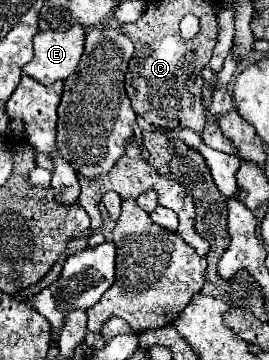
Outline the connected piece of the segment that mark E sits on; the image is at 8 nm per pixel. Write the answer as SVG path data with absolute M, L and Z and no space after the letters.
M76 24L66 32L38 32L34 36L34 58L22 72L44 86L56 80L66 80L74 74L84 52L84 26Z

